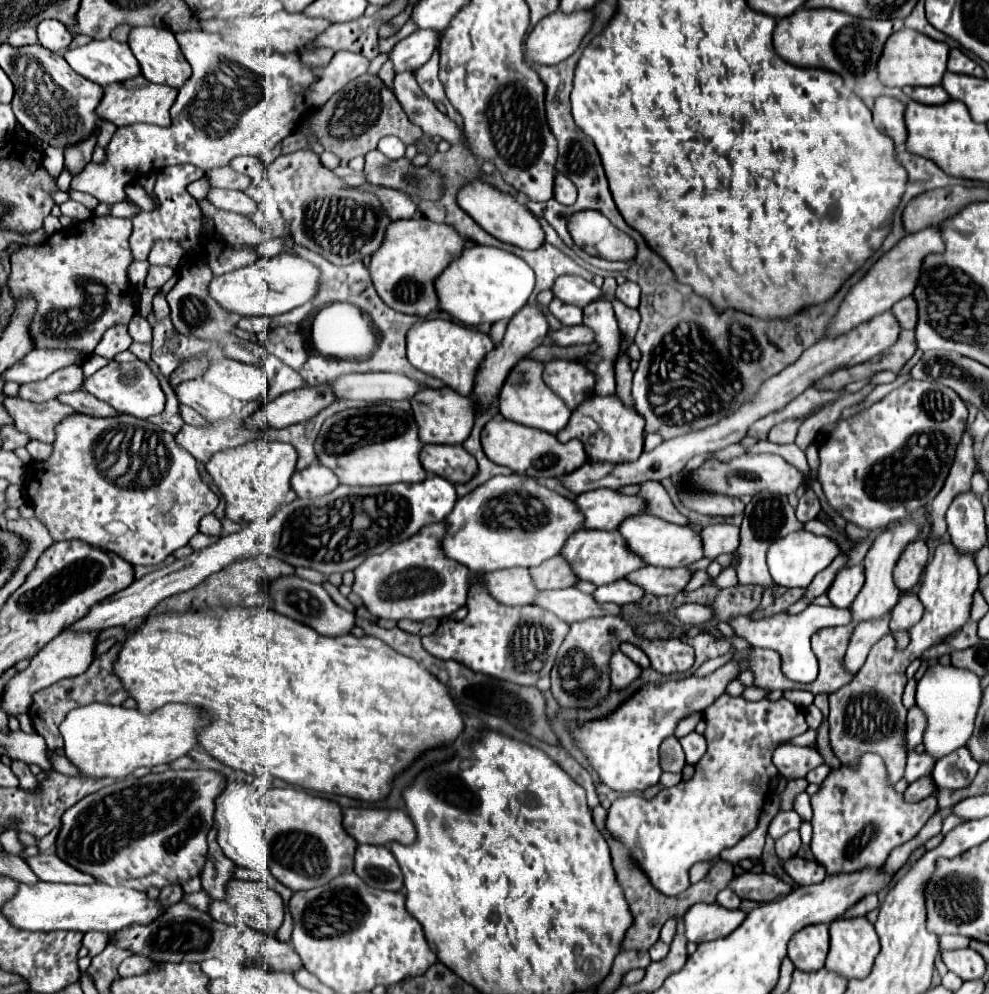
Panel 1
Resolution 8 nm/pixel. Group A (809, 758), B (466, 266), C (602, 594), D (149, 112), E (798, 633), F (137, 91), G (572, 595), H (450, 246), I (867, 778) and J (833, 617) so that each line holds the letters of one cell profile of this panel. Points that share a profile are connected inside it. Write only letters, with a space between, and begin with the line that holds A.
A
B
C
D F
E J
G
H
I

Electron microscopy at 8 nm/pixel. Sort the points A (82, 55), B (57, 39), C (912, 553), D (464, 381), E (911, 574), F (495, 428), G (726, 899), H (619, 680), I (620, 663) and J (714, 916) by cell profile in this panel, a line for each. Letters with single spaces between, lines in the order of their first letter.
A
B
C E
D
F
G
H I
J

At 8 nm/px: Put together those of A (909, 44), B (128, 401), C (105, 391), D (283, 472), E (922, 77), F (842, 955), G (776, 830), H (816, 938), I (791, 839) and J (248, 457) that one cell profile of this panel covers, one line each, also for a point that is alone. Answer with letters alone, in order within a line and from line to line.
A E
B C
D J
F
G
H
I

